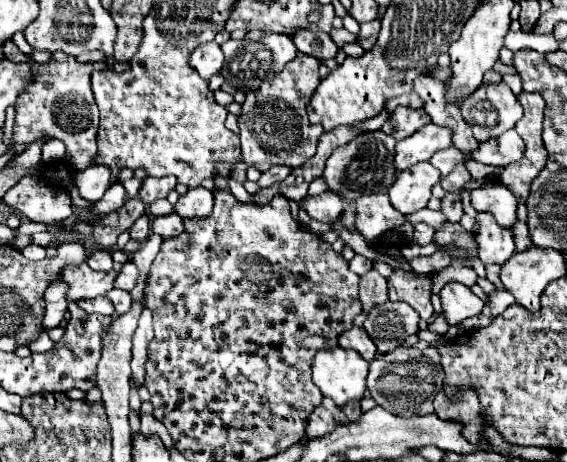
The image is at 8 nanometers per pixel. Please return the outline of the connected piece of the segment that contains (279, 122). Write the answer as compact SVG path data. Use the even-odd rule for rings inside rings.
M297 53L297 57L271 81L265 81L257 91L249 91L237 119L241 129L241 161L259 171L267 171L271 165L287 165L291 169L301 167L311 159L323 129L321 125L309 123L305 105L319 83L319 61L305 53Z

